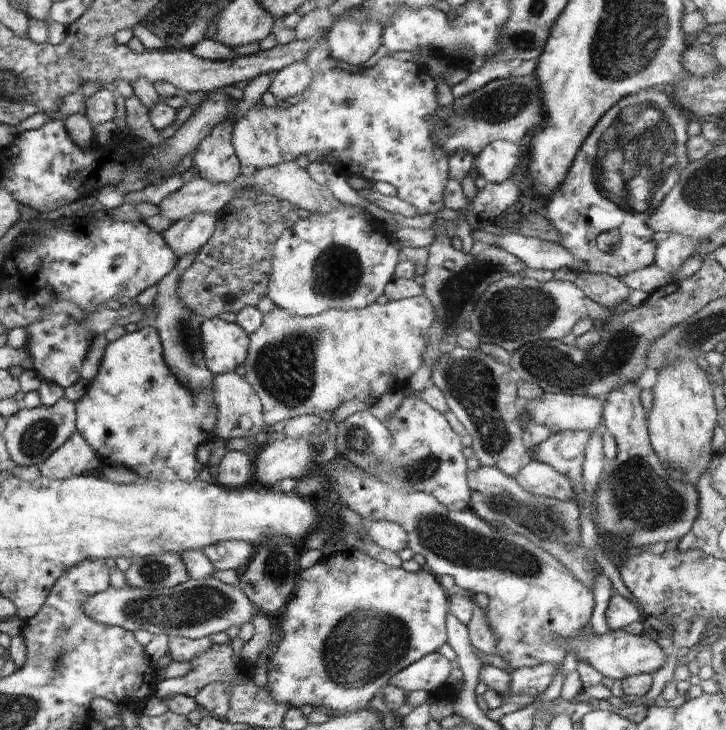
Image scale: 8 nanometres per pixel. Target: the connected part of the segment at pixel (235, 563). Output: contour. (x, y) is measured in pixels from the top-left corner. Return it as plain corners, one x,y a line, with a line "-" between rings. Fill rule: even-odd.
225,540
203,548
202,552
211,560
212,566
214,566
215,569
238,570
240,566
244,566
244,564
247,564
252,558
254,547
246,541

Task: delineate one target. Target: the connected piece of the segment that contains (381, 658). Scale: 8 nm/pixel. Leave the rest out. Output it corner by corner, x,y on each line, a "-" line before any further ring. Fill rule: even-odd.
347,548
345,551
334,553
330,557
324,556
312,567
300,570
295,592
286,603
286,612
283,614
281,629
284,637
280,640
276,652
269,657
267,664
268,680
265,687
270,690
273,699
290,707
298,707
310,704
313,707
323,707
330,713
346,714
371,709
370,700
374,698
381,688
388,684
389,680
403,668
420,660
423,656
438,651
440,646
447,642
445,620
449,611
449,593
440,585
440,580
425,566
421,566
416,572
406,571
402,567
388,567
383,562
374,560
366,552
358,549

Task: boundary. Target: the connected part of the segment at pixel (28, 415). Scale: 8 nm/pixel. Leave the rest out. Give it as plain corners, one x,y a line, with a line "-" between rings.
66,398
58,400
51,407
40,404
33,409
19,408
16,414
6,419
2,432
10,458
20,466
40,466
74,434
77,430
75,420
75,403

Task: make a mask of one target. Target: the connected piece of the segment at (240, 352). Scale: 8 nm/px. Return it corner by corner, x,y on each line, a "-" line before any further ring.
219,316
205,319
201,324
200,333
205,363
213,375
231,373
237,366
244,364
249,347
249,336
238,326
238,323
222,320

